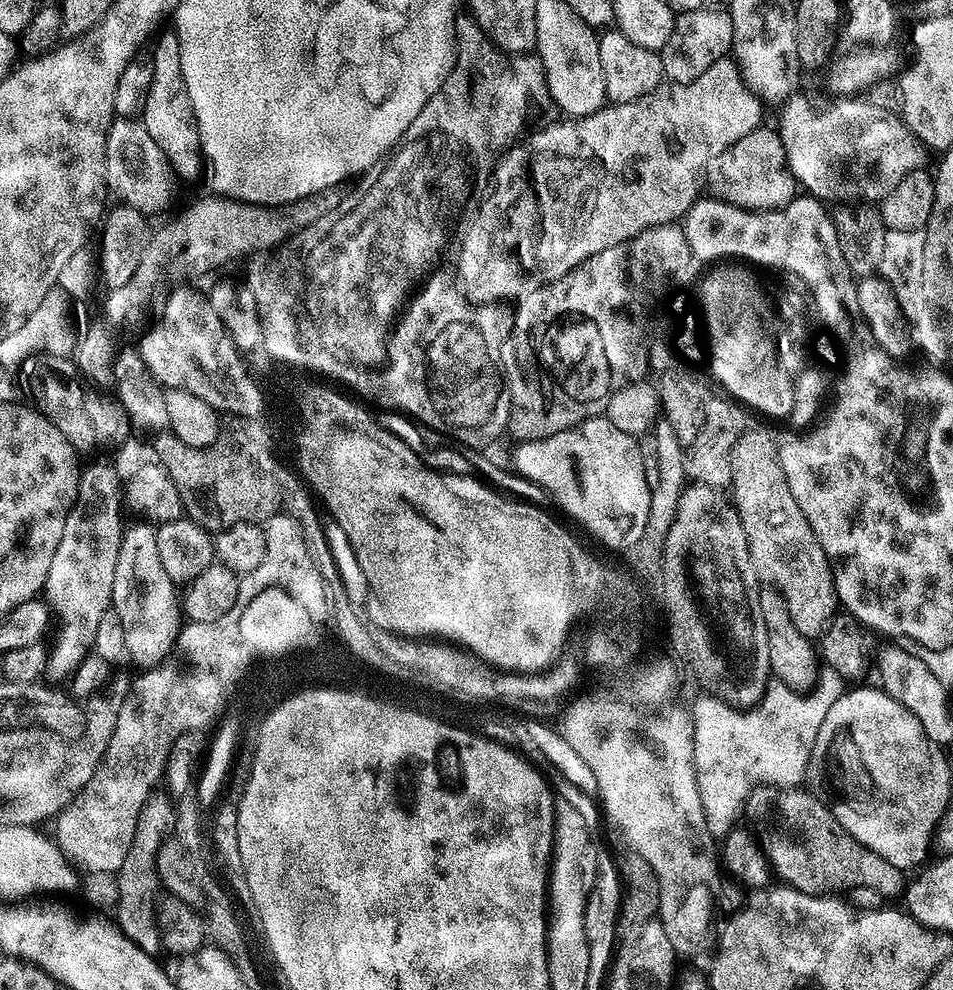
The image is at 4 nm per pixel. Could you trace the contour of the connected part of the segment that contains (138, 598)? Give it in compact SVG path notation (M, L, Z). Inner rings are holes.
M151 523L128 524L118 546L118 560L114 565L114 586L112 587L111 611L118 614L122 634L126 636L126 650L131 663L141 664L147 670L165 660L176 644L176 635L182 627L182 612L178 605L178 588L173 584L170 574L162 567L162 558L158 558L156 528Z

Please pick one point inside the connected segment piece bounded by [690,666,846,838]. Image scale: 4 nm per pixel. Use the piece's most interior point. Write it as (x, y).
(770, 742)

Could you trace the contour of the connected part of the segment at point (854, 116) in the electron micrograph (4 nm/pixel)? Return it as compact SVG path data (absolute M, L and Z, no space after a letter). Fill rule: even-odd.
M800 90L795 96L789 96L779 109L778 133L784 147L784 162L797 185L807 195L832 206L841 202L879 202L890 194L890 190L894 190L894 186L898 186L898 182L902 182L902 178L906 178L906 174L925 167L924 146L905 127L903 119L895 111L872 106L864 98L836 99L840 100L807 96L804 90Z

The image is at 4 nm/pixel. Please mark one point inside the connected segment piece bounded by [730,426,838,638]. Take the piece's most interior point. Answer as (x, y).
(787, 556)

